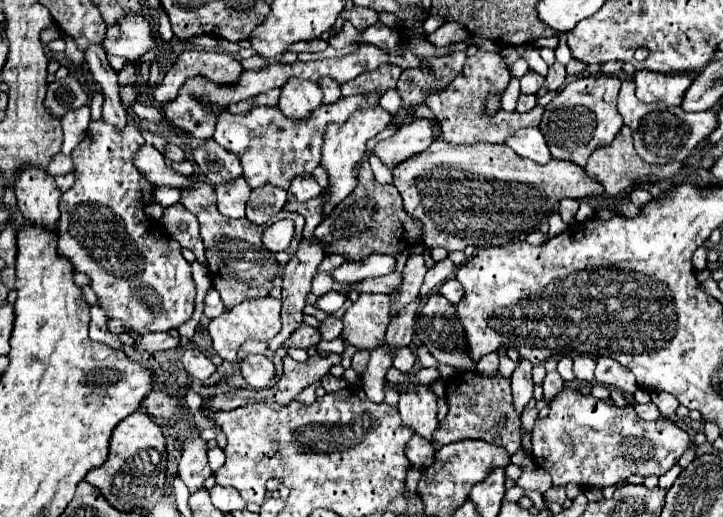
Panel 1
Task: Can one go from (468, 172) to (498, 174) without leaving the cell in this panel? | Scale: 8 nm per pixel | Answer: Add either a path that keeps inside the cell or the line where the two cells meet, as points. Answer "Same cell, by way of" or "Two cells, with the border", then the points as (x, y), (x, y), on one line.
Same cell, by way of (483, 170)

